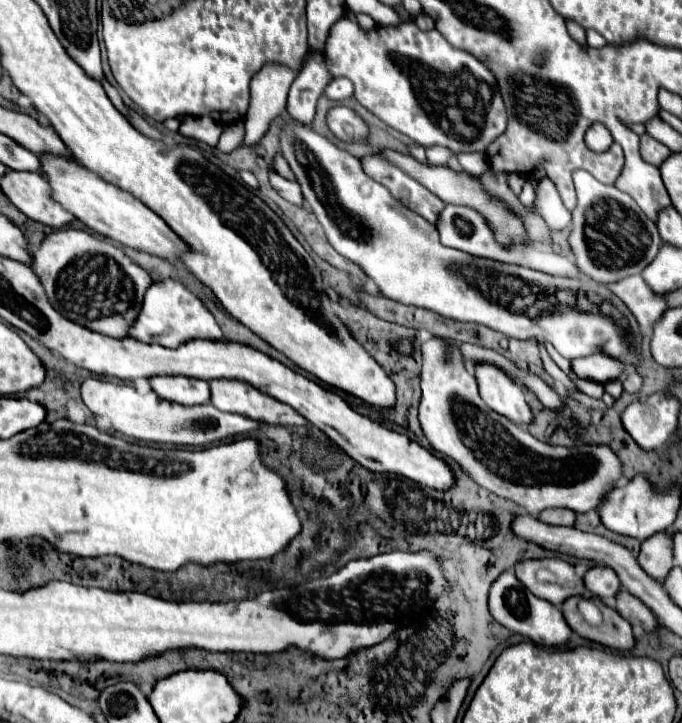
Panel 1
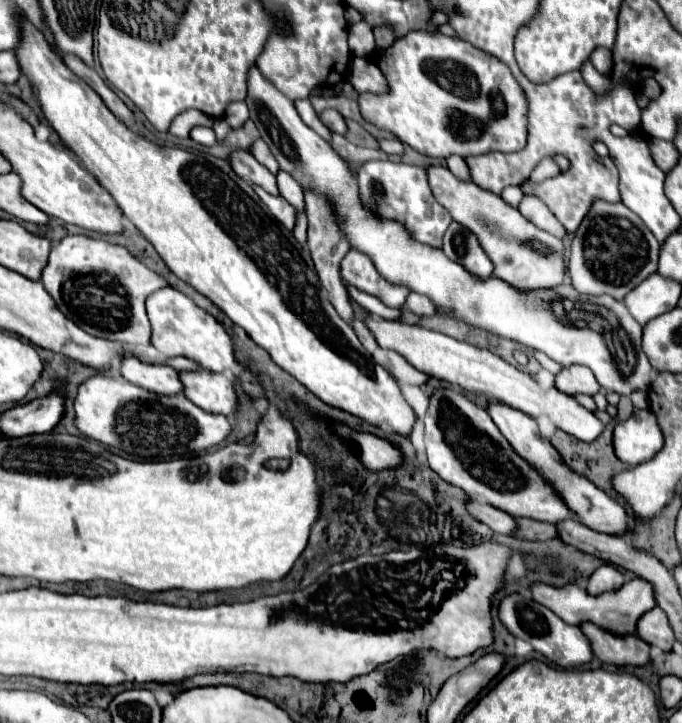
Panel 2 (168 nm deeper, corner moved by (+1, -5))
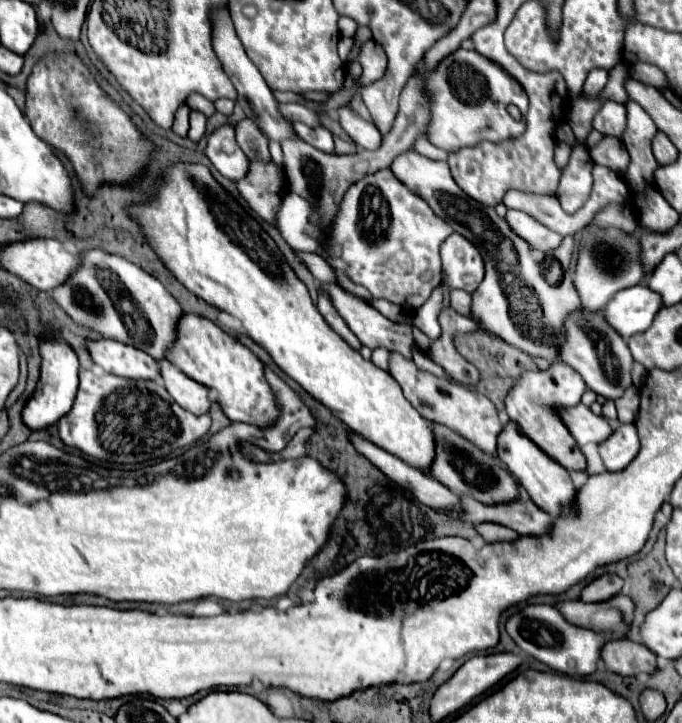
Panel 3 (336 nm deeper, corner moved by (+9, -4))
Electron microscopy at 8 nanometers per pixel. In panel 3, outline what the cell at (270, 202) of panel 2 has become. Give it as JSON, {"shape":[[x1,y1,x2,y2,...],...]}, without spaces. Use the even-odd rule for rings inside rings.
{"shape":[[382,169,352,183,330,227,310,223,310,213,312,205,304,197,296,193,286,195,278,211,278,229,284,241,294,251,316,253,332,267,346,271,346,275,350,275,354,283,364,285,374,299,388,299,412,315,440,285,440,245,454,229,434,215,426,201,410,193,408,187,402,187,392,171]]}

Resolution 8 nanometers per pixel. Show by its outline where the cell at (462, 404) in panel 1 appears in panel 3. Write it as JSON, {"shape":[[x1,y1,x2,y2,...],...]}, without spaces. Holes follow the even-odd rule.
{"shape":[[430,423,430,427,436,437,436,459,432,465,432,477,446,485,452,493,470,495,480,503,504,503,506,499,520,497,520,485,514,483,514,477,506,469,502,469,494,457,482,455,478,447,470,445,468,439,454,435,454,431,450,431,448,427,442,427,438,423]]}

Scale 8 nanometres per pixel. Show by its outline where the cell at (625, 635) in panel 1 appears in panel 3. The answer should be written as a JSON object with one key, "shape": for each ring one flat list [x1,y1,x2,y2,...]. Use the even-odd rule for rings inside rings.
{"shape":[[630,639,606,643,602,649,602,661,610,671,624,677,638,673,654,673,658,669,656,655,642,643,634,643]]}

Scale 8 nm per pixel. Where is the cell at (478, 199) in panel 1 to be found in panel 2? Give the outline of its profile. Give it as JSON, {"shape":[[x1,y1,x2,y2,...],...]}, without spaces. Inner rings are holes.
{"shape":[[432,166,428,168,428,182,432,188,434,198,450,212,450,216,464,224,468,230,472,230,484,252,494,260,494,272,492,276,498,276,506,280,508,284,514,284,520,290,526,288,552,288,552,284,560,284,564,278,564,262,562,262,562,240,556,240,554,236,542,232,540,228,532,226,518,208,506,204,498,194,488,192,474,182,458,180,448,168,444,166],[532,240,538,240,548,248,548,252,538,252,530,246]]}

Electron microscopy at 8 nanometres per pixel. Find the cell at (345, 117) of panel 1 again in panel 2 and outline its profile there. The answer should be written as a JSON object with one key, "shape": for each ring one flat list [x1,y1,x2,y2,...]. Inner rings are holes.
{"shape":[[324,110,322,112,322,116,320,116,320,120,324,122,324,126,328,128,328,130,332,130,332,132,336,132,336,134,346,134,346,120,344,120,344,116,338,112,338,110]]}

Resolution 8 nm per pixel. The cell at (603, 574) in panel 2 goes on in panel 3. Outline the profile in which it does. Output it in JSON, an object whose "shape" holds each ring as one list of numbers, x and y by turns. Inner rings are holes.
{"shape":[[602,575,600,579,596,579,588,587,584,587,582,601,584,603,608,601,622,591,622,585,624,585,624,581,618,575]]}

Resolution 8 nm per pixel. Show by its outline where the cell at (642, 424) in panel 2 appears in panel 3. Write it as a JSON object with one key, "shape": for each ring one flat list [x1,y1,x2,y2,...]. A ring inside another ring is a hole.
{"shape":[[632,423,622,425,610,435,610,439,606,439,606,443,598,445,598,453,608,471,622,471,638,455,638,449,640,441]]}

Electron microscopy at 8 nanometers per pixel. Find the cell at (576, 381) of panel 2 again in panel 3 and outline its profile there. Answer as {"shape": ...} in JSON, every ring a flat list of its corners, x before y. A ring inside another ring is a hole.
{"shape":[[558,361,552,363,546,371,526,371,520,375,520,379,514,383,514,387,508,391,504,405,506,415,512,423,518,425,518,431,526,435,530,441,534,441,550,459,566,467,566,471,584,471,586,469,586,457,580,451,578,443,570,435,568,427,558,415,558,407,574,407,580,403,582,393,586,391,584,379,566,363]]}

